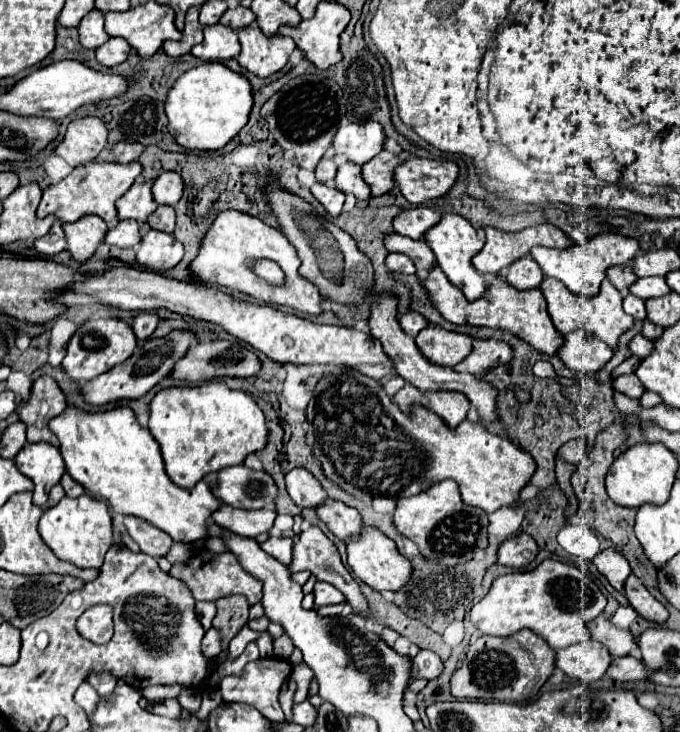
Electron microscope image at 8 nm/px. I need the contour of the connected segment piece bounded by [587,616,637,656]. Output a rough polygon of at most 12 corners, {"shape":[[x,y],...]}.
{"shape":[[605,616],[591,620],[593,640],[611,656],[627,656],[637,646],[629,630],[619,630]]}

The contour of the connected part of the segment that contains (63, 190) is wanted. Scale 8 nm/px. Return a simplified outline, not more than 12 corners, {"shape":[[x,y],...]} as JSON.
{"shape":[[89,162],[51,184],[37,216],[117,220],[141,162]]}

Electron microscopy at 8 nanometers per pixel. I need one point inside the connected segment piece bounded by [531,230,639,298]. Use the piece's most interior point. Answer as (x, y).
(581, 267)

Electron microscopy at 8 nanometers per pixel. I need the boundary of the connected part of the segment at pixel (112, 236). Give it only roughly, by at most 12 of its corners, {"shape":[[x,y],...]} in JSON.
{"shape":[[117,222],[105,240],[117,248],[139,244],[137,222]]}

